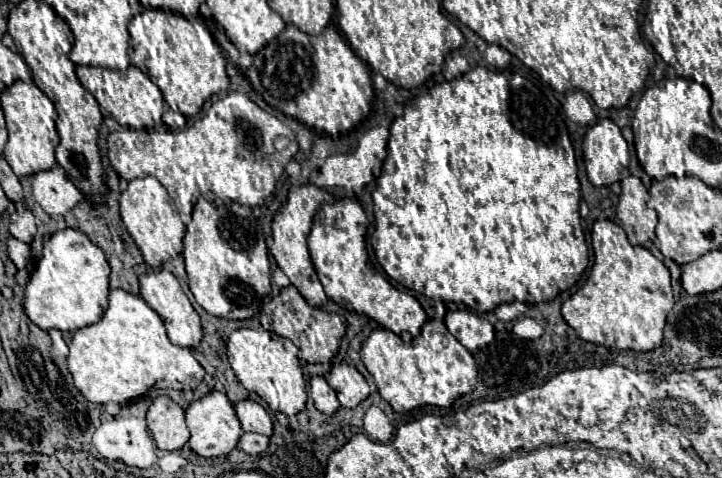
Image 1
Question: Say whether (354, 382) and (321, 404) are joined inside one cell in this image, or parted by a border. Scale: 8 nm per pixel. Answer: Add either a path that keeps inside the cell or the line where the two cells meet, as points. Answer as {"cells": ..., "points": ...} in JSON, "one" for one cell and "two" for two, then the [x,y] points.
{"cells":"two","points":[[327,376],[326,381],[329,383],[329,386],[331,386],[331,388],[333,388],[333,390],[337,393],[337,398],[340,402],[340,407]]}

